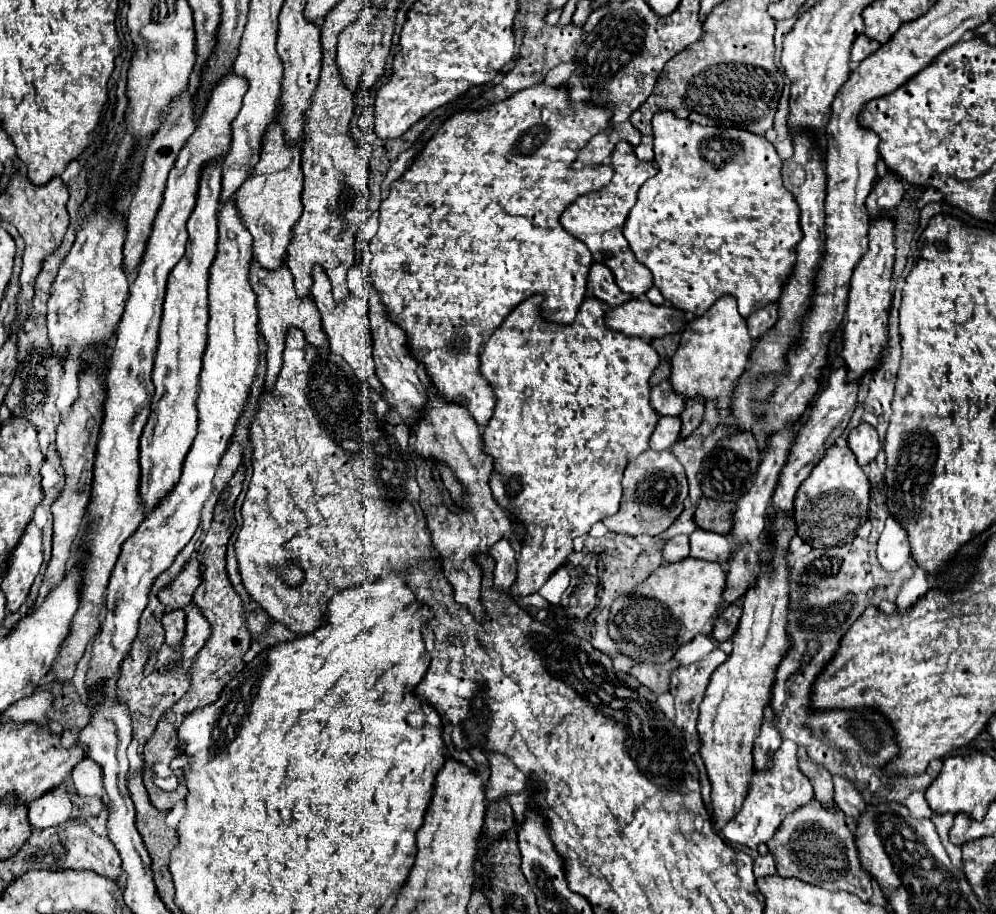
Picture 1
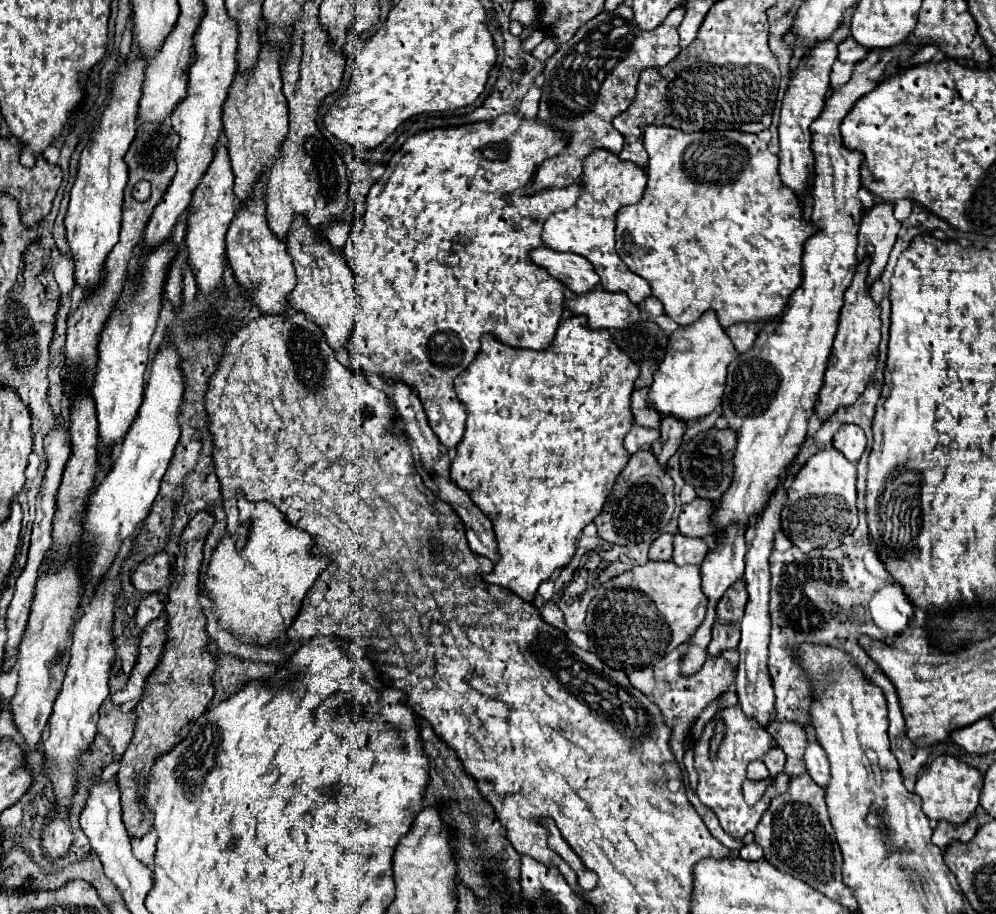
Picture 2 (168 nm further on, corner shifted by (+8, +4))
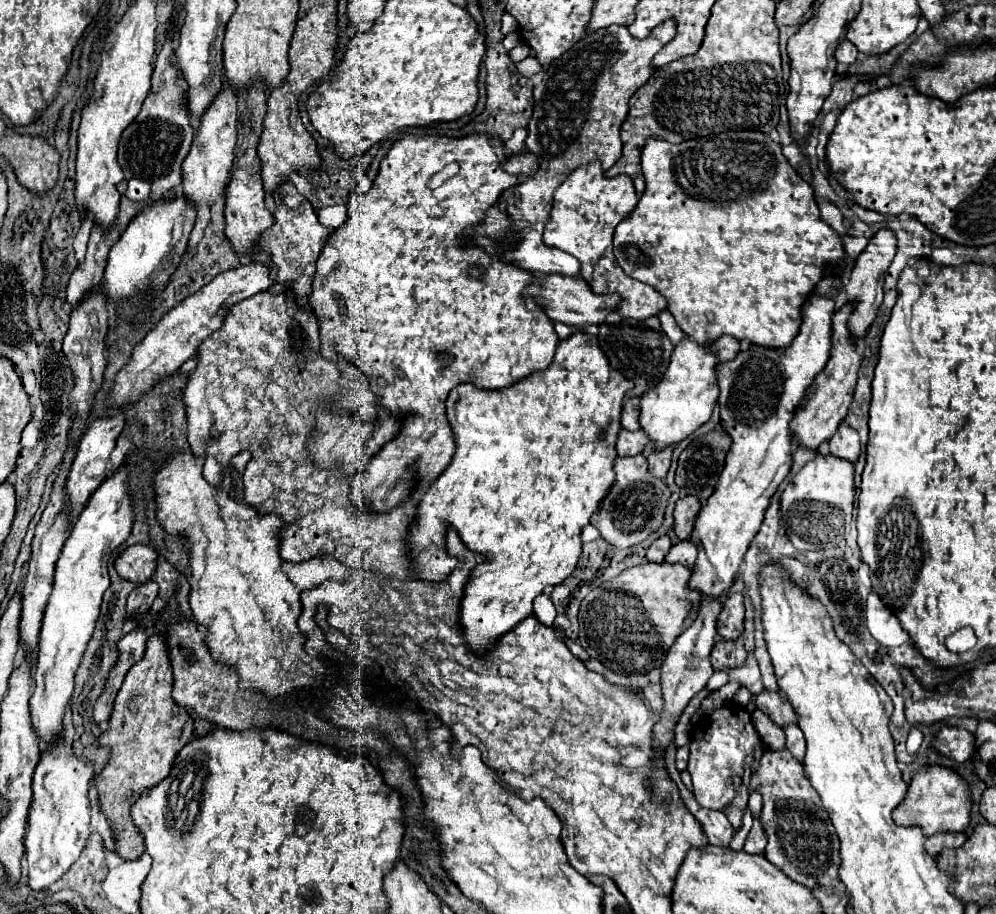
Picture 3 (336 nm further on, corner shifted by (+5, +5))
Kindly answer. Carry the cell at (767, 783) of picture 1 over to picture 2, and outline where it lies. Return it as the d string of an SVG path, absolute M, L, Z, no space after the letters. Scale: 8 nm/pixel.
M739 706L733 708L725 708L721 712L721 718L727 722L727 732L725 732L725 740L721 742L721 752L717 756L717 760L711 760L709 756L709 736L713 736L713 722L709 722L705 726L705 734L699 738L699 742L695 744L695 770L699 774L699 786L697 786L697 796L699 800L711 808L715 812L715 816L719 818L721 828L733 836L733 838L743 838L747 832L753 832L761 820L761 816L765 814L765 810L769 808L769 802L787 792L789 788L789 776L785 772L779 772L775 778L769 780L769 786L765 790L765 794L761 796L761 800L755 806L747 806L745 798L743 798L743 782L745 782L745 774L747 774L747 766L753 760L763 758L771 748L773 748L773 736L769 736L769 732L765 728L757 728L757 724L753 724L753 720L749 720Z

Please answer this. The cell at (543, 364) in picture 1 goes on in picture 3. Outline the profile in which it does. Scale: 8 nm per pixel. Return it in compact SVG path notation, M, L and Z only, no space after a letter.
M576 333L576 335L568 337L566 341L558 343L556 355L544 371L534 373L534 375L530 375L522 381L516 381L508 389L486 391L486 389L472 387L470 383L464 383L464 385L458 385L450 393L450 397L446 401L446 417L448 417L448 423L452 427L452 435L454 435L454 441L456 441L456 453L452 457L452 463L424 491L422 499L418 501L414 521L408 529L406 541L408 541L410 563L412 563L412 569L416 571L414 575L416 575L416 579L424 579L424 581L434 581L434 559L450 559L450 555L446 553L446 529L448 527L456 527L458 537L462 539L462 543L468 549L474 549L474 551L484 555L484 561L478 563L472 569L470 577L468 577L468 583L464 587L464 597L462 597L462 603L460 603L460 617L458 617L458 623L460 623L462 633L464 633L462 637L464 637L466 645L476 655L484 655L488 649L492 649L496 645L498 637L512 631L520 621L524 621L532 613L532 601L534 601L536 595L540 595L548 585L552 585L552 587L560 585L576 569L578 557L582 553L580 531L590 521L590 517L598 511L600 501L604 499L604 495L608 493L608 489L612 487L614 477L616 477L614 471L612 471L612 463L616 459L614 443L616 443L616 435L620 431L620 411L622 411L622 403L624 403L624 397L626 397L628 389L632 389L632 383L626 381L618 371L612 371L612 367L608 367L608 359L604 359L600 347L596 347L596 337L586 335L586 333Z

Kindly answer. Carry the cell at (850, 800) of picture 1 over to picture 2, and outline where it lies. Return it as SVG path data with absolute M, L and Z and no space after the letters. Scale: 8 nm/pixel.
M809 732L809 746L805 750L805 764L807 764L807 772L809 776L821 786L827 788L829 780L831 780L831 768L829 768L829 760L827 754L823 752L821 744L815 740L815 736Z

